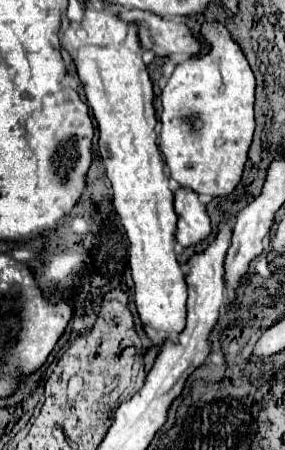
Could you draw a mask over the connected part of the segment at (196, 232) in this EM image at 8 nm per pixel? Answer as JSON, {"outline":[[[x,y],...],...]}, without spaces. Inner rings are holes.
{"outline":[[[179,186],[175,192],[175,210],[177,210],[177,232],[175,240],[183,246],[193,246],[199,240],[207,238],[211,234],[209,216],[205,212],[205,204],[199,202],[199,196]]]}

